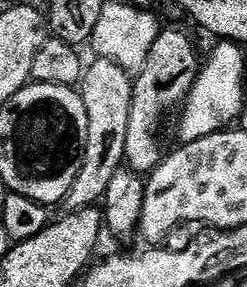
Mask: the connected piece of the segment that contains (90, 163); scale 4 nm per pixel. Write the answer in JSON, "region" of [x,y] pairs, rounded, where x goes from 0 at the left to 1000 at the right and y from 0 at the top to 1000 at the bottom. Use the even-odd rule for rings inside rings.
{"region":[[[385,206],[348,230],[328,286],[328,334],[360,401],[360,456],[336,547],[320,557],[312,624],[263,693],[275,732],[356,728],[413,704],[441,638],[482,589],[502,585],[506,484],[522,460],[522,373],[538,345],[538,268],[494,230],[437,206]]]}

